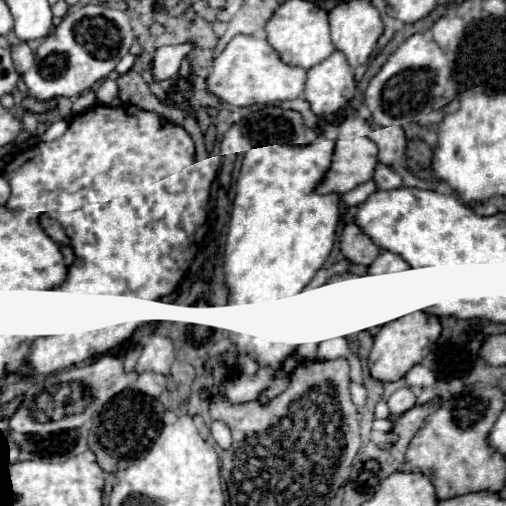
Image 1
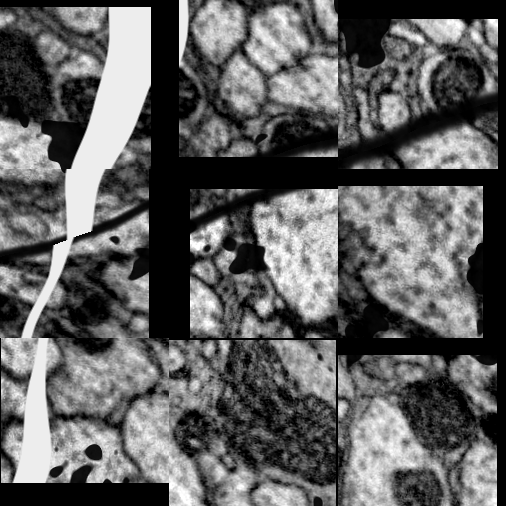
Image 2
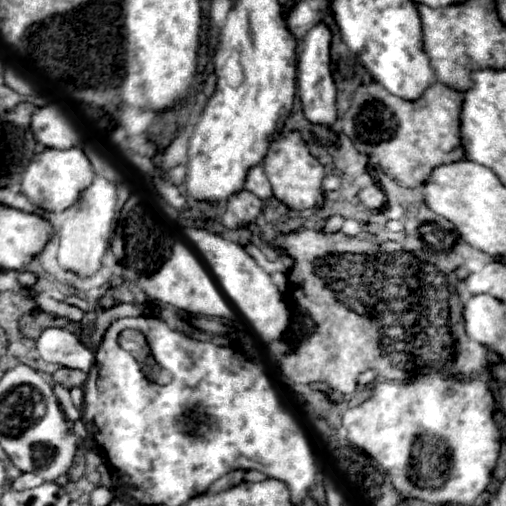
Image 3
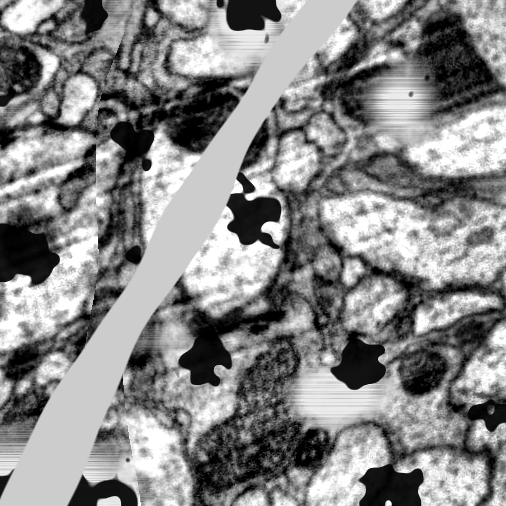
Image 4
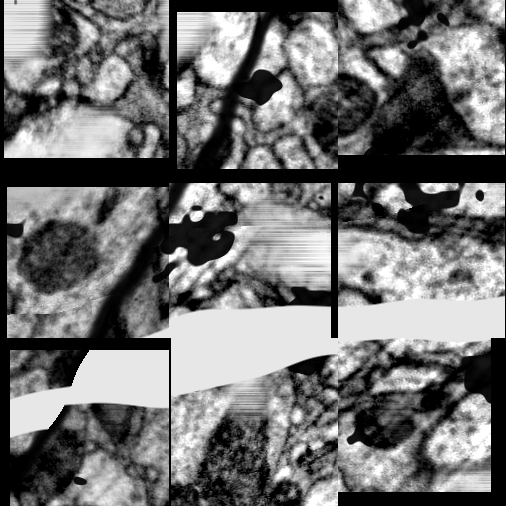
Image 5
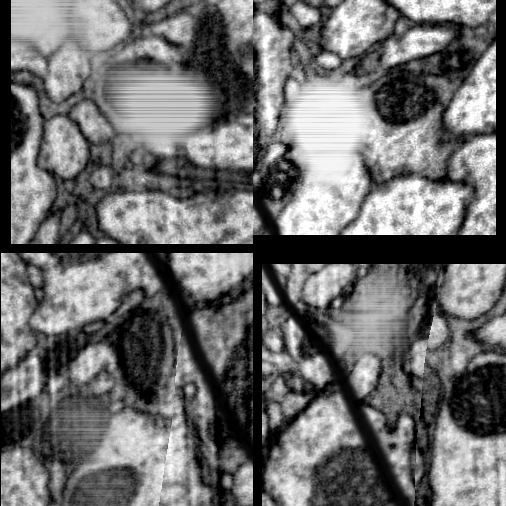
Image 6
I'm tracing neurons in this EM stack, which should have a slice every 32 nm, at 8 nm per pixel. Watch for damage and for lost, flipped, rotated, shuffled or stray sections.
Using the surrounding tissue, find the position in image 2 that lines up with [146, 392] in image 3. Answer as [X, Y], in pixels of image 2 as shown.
[411, 152]

